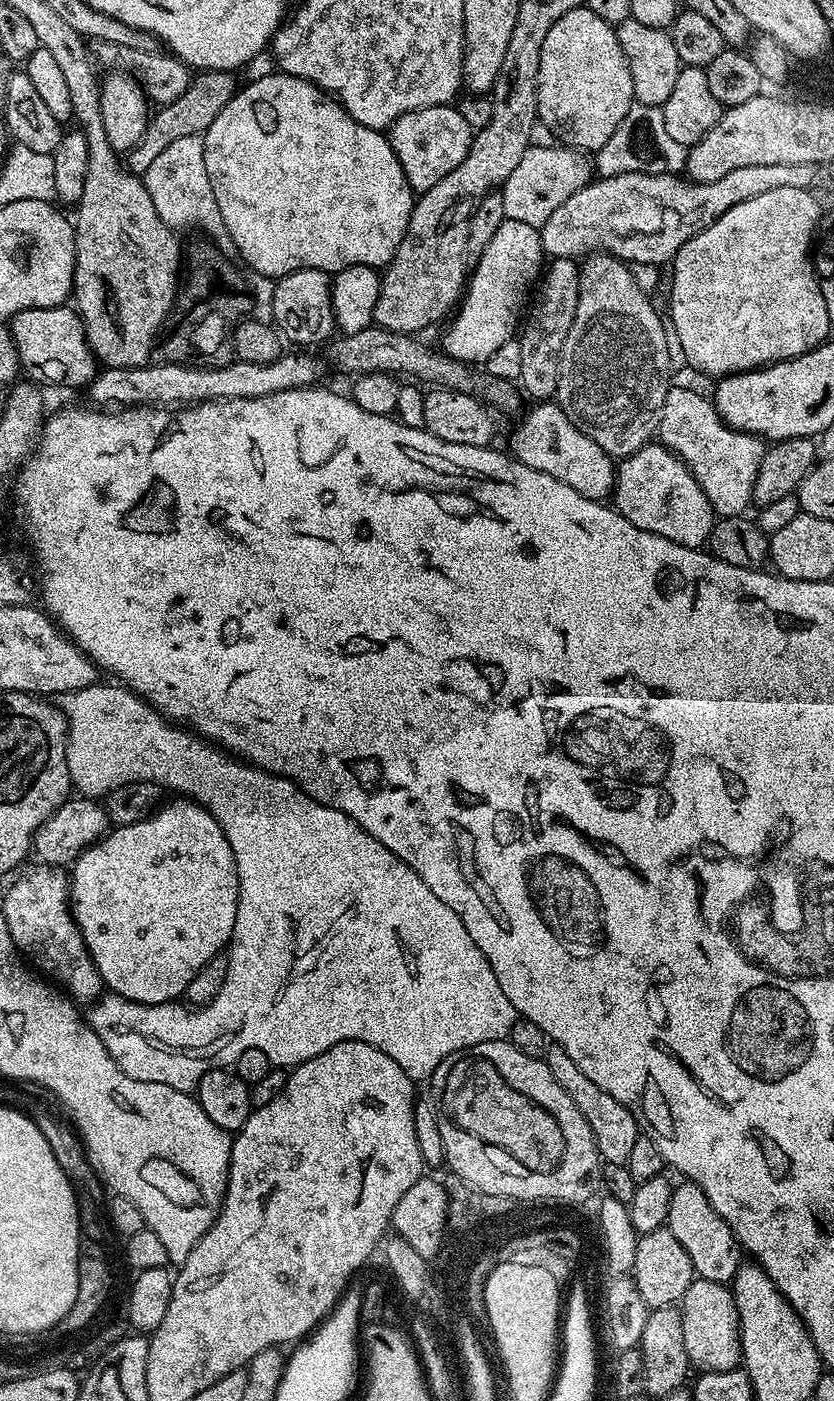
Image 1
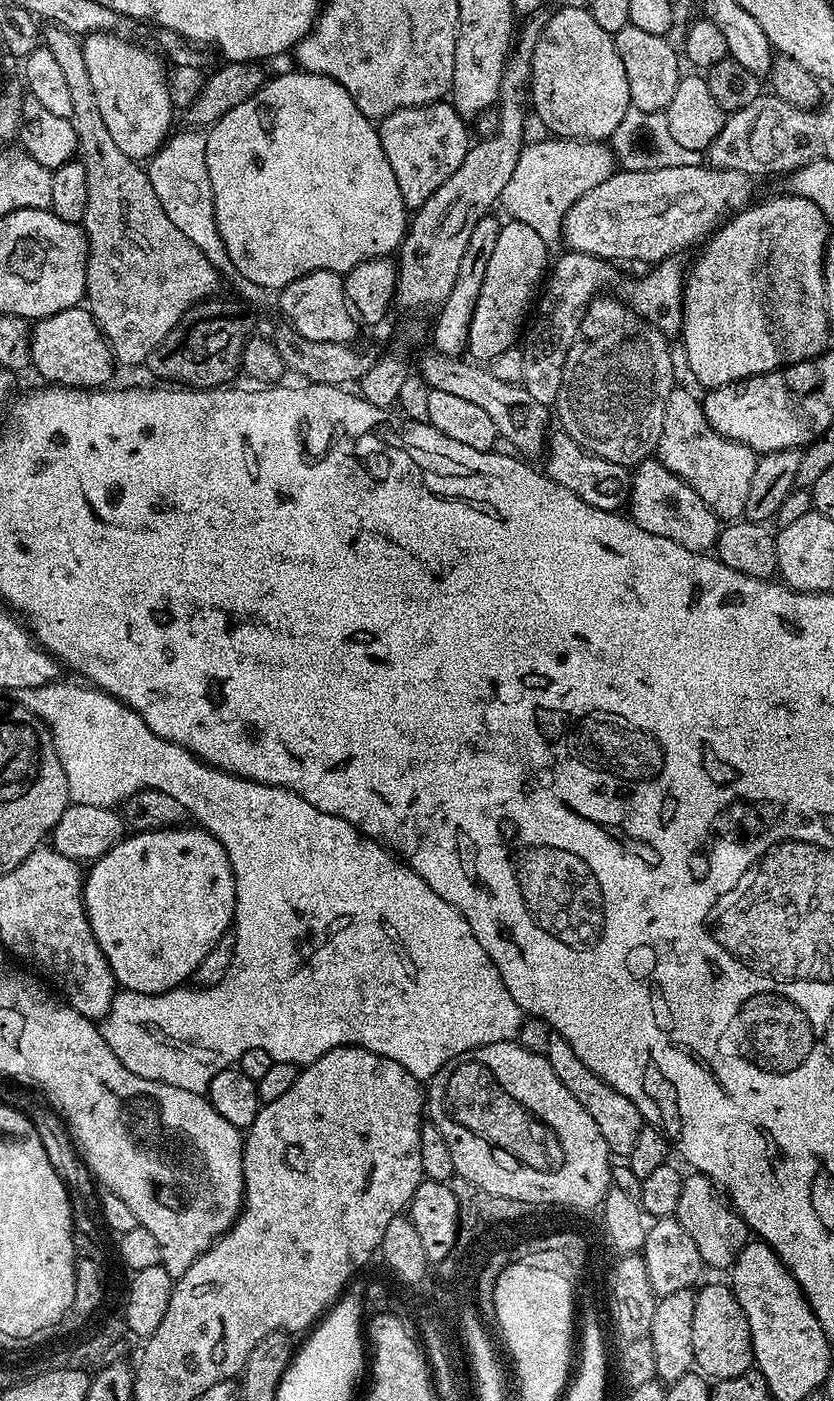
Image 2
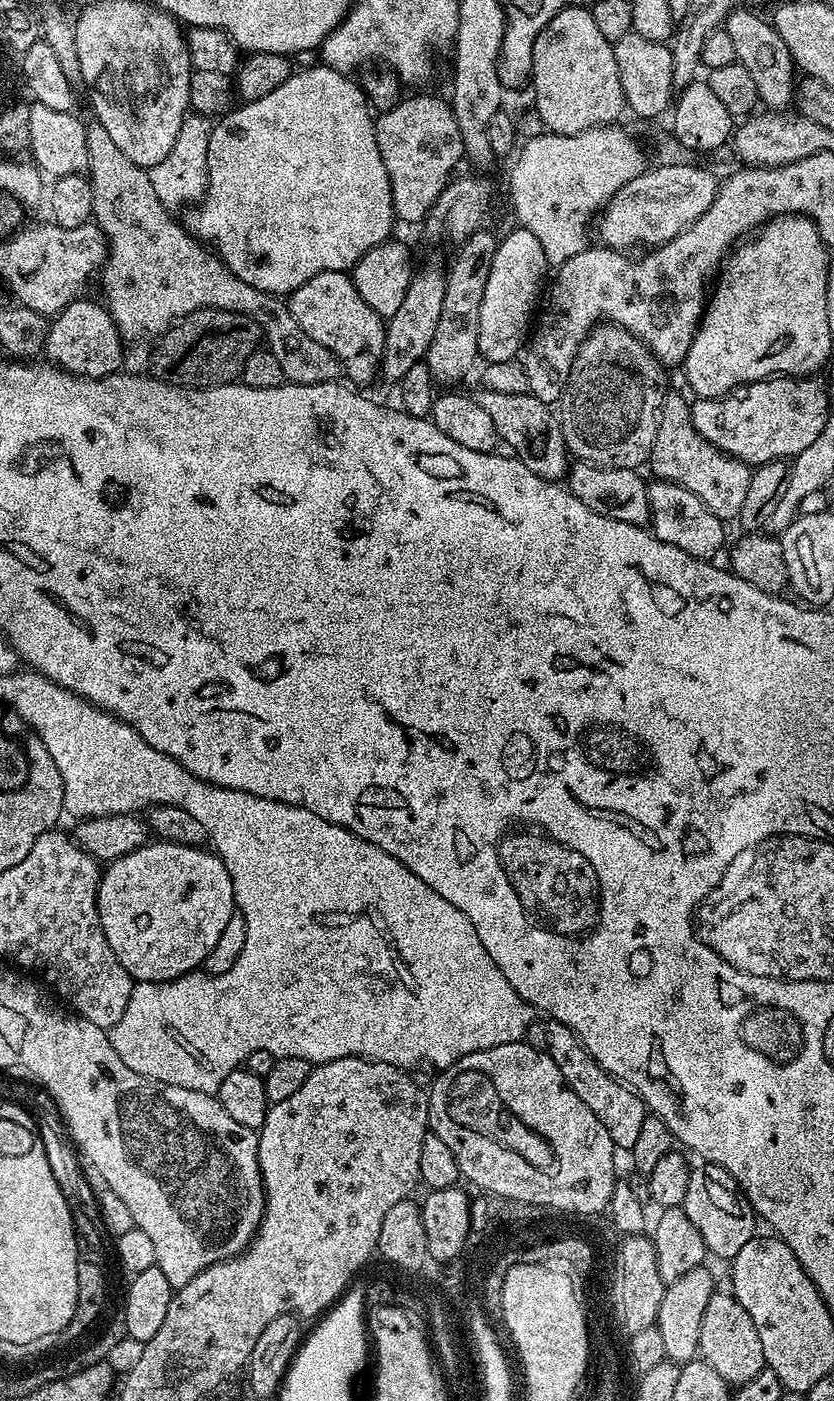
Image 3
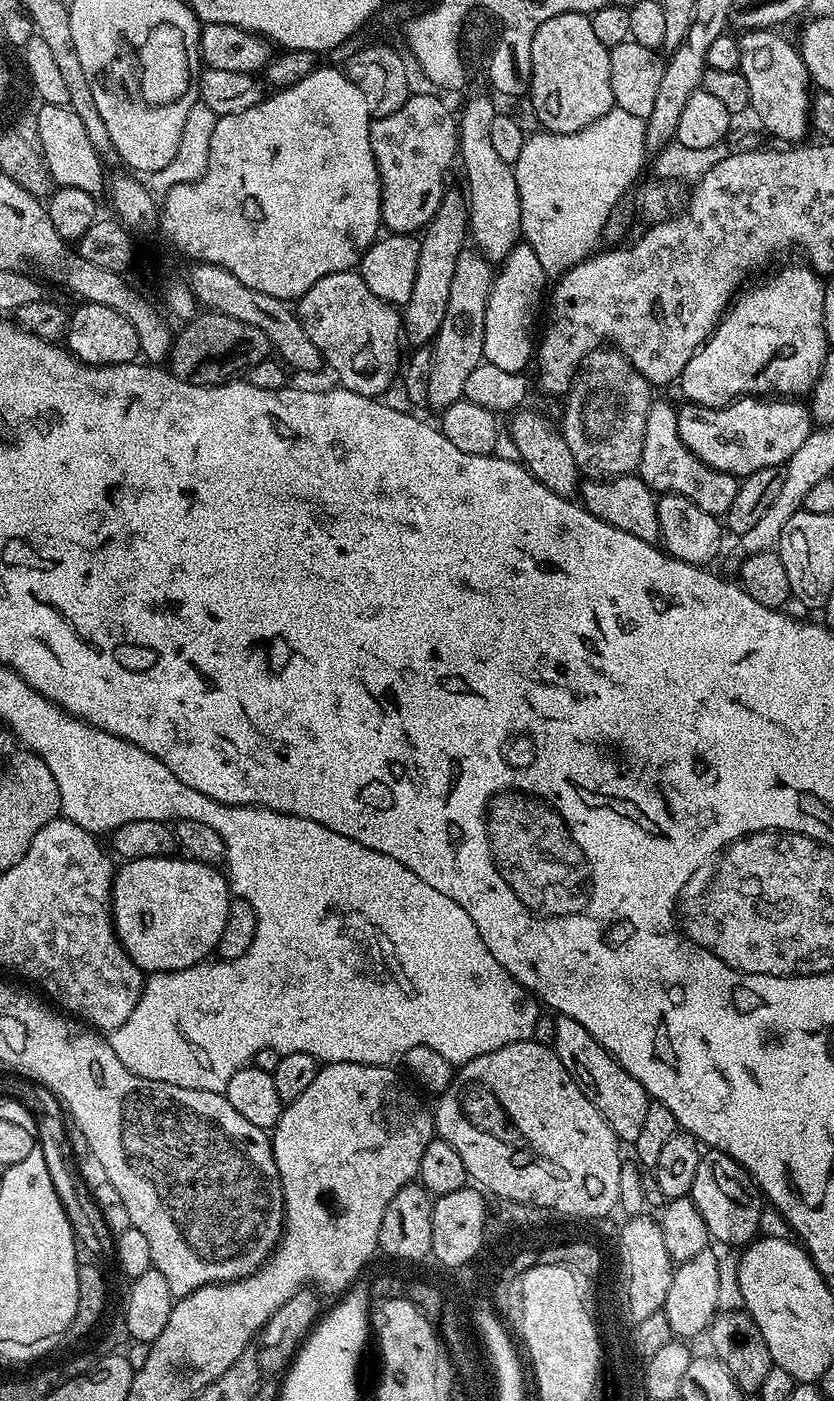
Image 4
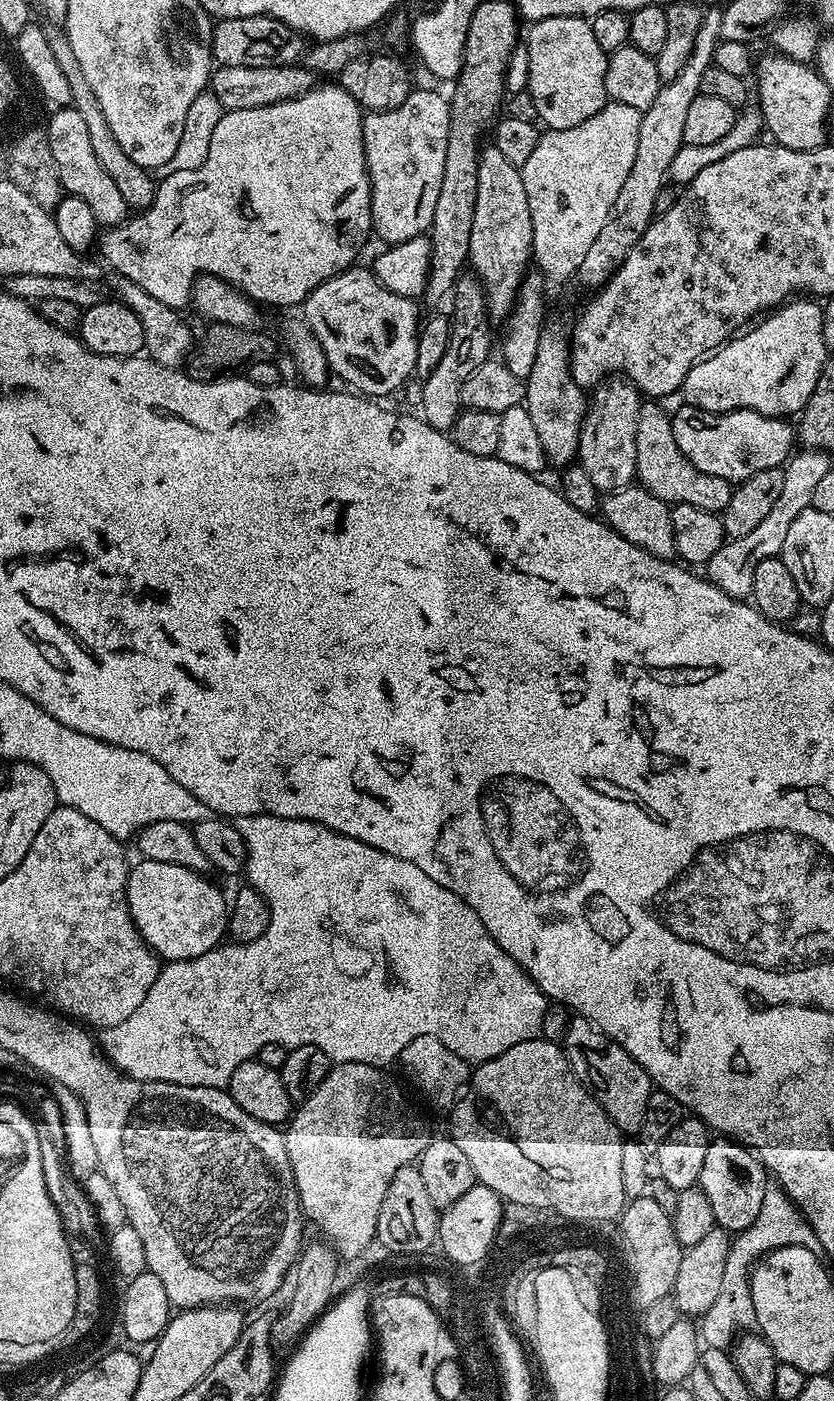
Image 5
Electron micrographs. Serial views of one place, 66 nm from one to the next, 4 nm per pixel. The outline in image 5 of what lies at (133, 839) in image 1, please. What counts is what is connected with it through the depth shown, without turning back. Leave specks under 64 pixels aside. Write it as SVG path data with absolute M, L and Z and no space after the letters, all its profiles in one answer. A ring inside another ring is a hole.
M141 859L139 863L133 863L128 874L128 913L140 937L161 961L198 958L225 939L229 905L207 875L170 866L170 862Z

